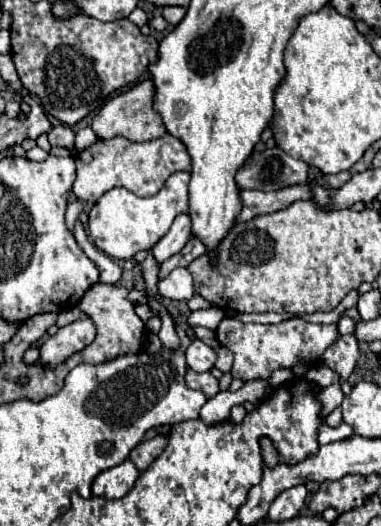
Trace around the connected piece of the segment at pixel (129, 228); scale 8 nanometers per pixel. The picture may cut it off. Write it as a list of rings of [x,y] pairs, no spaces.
[[[174,172],[156,196],[140,198],[126,188],[112,188],[90,210],[88,234],[96,248],[116,260],[130,260],[140,250],[150,250],[170,228],[172,220],[188,212],[188,172]]]

